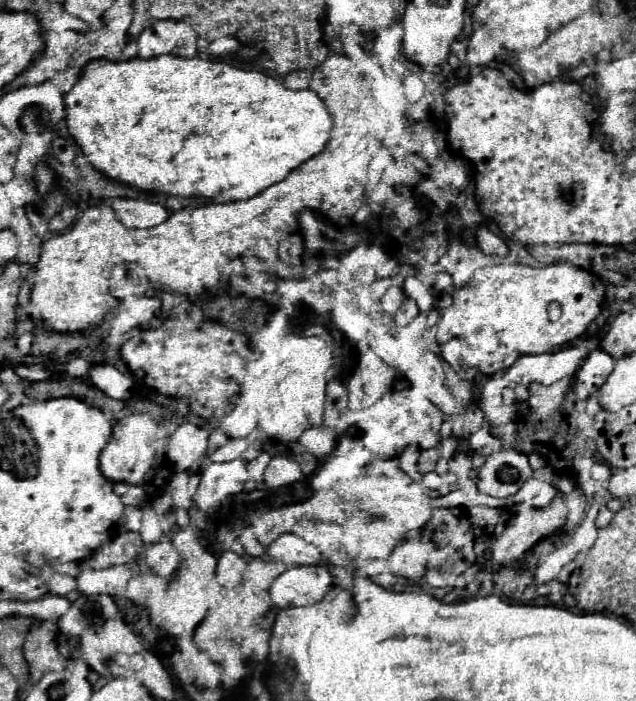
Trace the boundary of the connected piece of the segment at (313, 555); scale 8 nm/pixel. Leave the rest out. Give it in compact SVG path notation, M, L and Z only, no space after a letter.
M283 533L267 545L267 555L273 561L281 561L287 565L315 565L321 559L321 551L297 537L295 533Z

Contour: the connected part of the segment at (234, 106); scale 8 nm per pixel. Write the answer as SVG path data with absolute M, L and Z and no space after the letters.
M161 55L153 59L133 57L133 59L123 59L123 61L93 59L85 65L83 75L71 87L71 91L63 95L63 99L67 107L67 131L81 145L81 149L85 151L85 155L89 157L91 165L97 171L101 171L103 175L109 175L109 179L115 179L139 191L159 191L163 195L177 195L177 197L207 197L217 203L251 199L257 193L265 191L267 187L283 181L293 169L297 169L301 163L305 163L309 157L317 155L325 147L329 139L329 131L331 131L331 117L321 97L317 97L317 93L309 89L301 89L301 91L287 89L283 83L275 81L267 73L235 67L221 59L177 57L177 55Z

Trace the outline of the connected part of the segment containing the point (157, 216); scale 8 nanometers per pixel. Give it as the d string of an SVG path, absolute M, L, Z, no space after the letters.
M115 197L111 199L113 209L117 211L119 221L127 229L137 229L137 227L155 227L167 219L167 209L155 201L149 199L125 199L125 197Z

